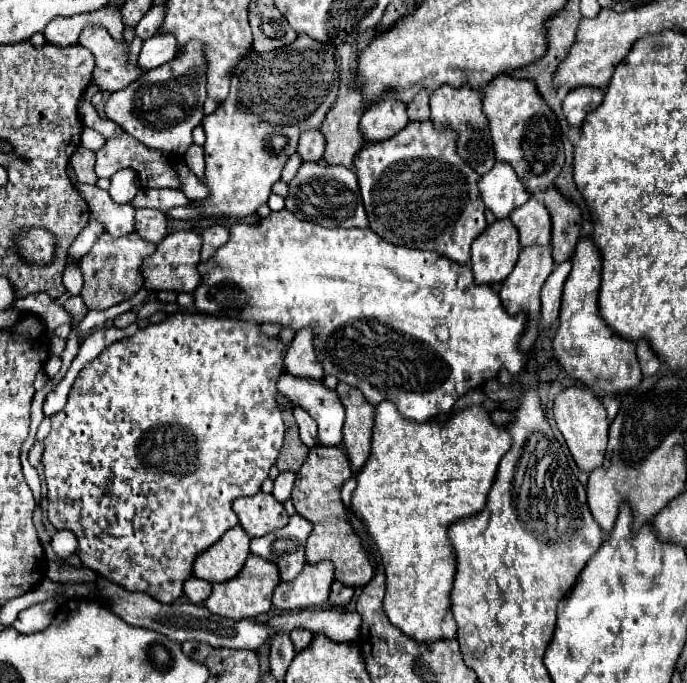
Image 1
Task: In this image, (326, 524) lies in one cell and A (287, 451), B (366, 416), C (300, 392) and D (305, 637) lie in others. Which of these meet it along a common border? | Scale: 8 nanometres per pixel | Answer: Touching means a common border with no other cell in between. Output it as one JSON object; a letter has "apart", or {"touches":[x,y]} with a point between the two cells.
{"A":{"touches":[303,461]},"B":{"touches":[347,458]},"C":{"touches":[329,445]},"D":"apart"}

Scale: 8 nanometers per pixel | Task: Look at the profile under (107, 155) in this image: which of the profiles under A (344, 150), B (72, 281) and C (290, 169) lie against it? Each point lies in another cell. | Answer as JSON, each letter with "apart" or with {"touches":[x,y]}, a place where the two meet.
{"A":"apart","B":"apart","C":"apart"}

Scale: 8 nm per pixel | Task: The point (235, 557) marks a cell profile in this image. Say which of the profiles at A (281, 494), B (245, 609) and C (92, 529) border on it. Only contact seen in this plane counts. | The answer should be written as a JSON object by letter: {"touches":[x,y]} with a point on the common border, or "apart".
{"A":"apart","B":{"touches":[235,575]},"C":{"touches":[210,546]}}

